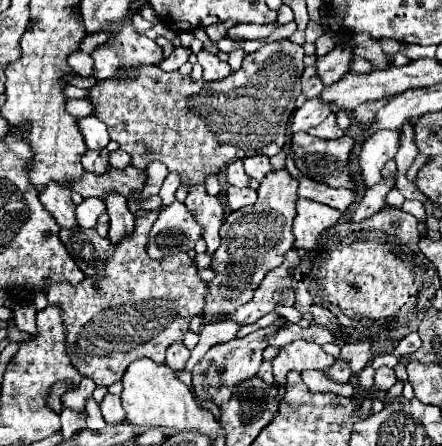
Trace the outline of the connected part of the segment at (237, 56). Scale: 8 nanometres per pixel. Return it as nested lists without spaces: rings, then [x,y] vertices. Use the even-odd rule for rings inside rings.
[[[238,43],[234,45],[233,50],[229,53],[228,63],[231,66],[232,71],[237,71],[242,66],[242,61],[246,53],[240,47]]]

